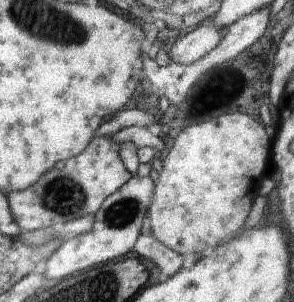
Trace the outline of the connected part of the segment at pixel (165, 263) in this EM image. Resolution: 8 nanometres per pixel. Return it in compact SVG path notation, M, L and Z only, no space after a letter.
M139 235L132 250L138 254L138 258L147 258L155 263L155 268L165 272L169 278L188 262L188 259L161 244L153 235Z

